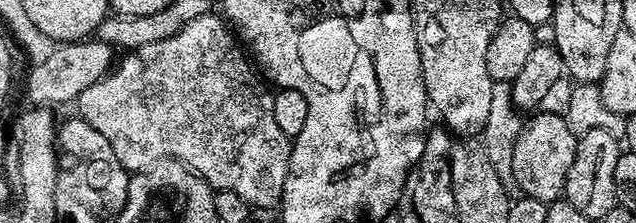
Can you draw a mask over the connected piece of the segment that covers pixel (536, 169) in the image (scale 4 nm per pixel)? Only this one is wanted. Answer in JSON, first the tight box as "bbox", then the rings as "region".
{"bbox":[512,111,578,205],"region":[[[537,111],[522,122],[519,137],[513,143],[512,175],[514,184],[526,198],[548,205],[564,194],[578,138],[578,134],[569,128],[564,115]]]}

